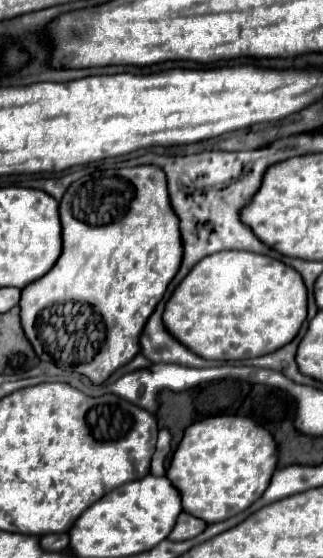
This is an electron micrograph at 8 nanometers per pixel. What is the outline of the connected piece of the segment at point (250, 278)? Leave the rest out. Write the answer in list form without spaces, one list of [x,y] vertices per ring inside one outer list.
[[[217,252],[185,276],[165,304],[163,324],[177,342],[207,360],[249,360],[289,344],[307,318],[303,278],[287,264],[253,252]]]

